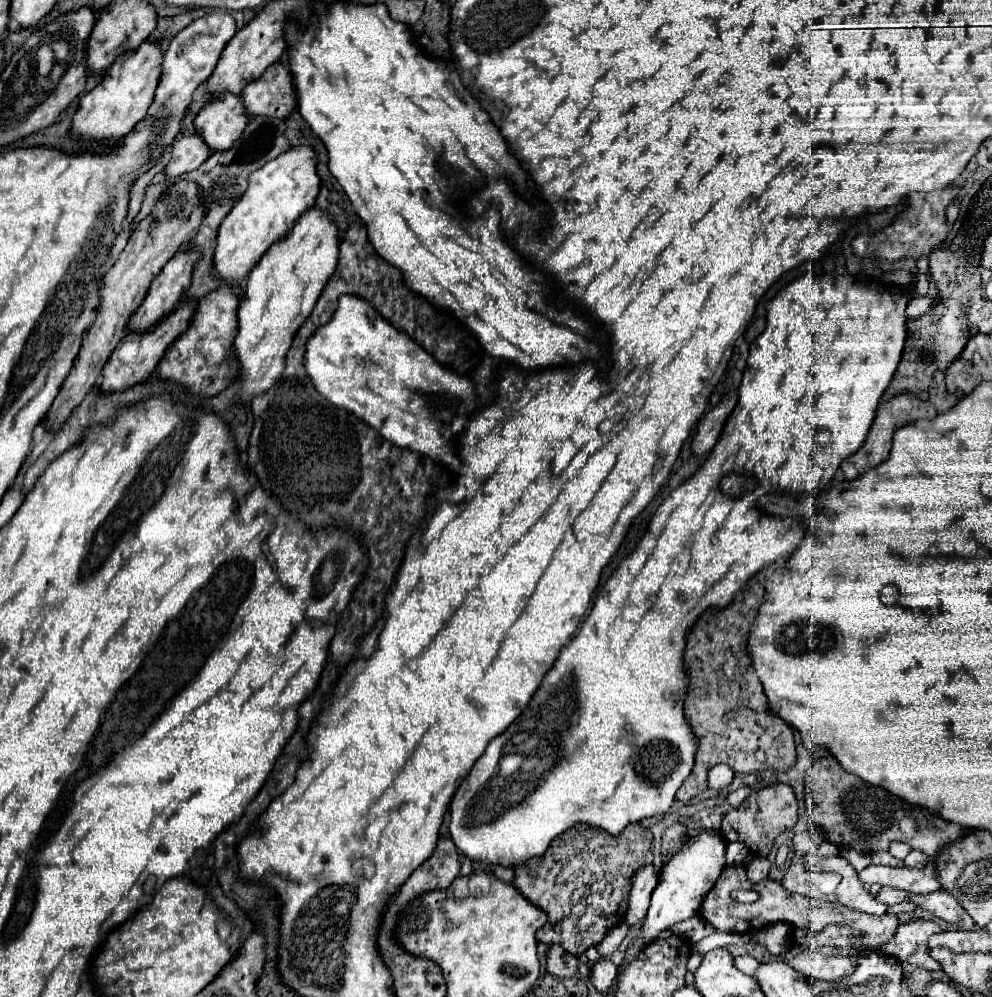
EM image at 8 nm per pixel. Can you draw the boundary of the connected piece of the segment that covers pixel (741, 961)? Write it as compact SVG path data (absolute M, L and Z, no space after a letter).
M737 956L734 958L735 966L739 970L744 971L747 974L750 974L756 971L760 963L753 957L750 956Z

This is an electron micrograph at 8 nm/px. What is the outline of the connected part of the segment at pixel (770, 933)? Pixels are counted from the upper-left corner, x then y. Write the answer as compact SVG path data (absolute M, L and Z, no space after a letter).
M787 923L767 925L765 929L755 931L751 937L755 939L755 945L763 947L769 955L783 955L791 949L791 927Z

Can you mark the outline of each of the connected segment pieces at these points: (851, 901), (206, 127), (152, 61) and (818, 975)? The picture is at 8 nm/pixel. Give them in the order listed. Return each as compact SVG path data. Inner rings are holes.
M843 857L823 859L819 863L819 867L823 867L823 871L835 871L835 873L839 873L843 877L839 887L837 887L837 891L833 895L829 895L827 899L843 903L845 907L851 907L855 911L865 911L865 913L873 913L873 915L883 915L887 911L887 907L883 903L879 903L863 887L863 883L859 881L857 871Z
M223 93L205 103L195 119L195 131L211 151L227 151L241 137L247 121L239 97Z
M143 43L137 51L131 51L119 57L109 73L105 73L103 81L89 91L81 101L79 109L73 117L69 135L71 139L89 137L95 141L121 141L125 135L133 131L133 127L147 115L147 109L153 101L153 93L161 75L161 49L153 43Z
M805 949L786 962L805 977L823 981L835 981L853 973L853 963L849 957L827 957L817 949Z

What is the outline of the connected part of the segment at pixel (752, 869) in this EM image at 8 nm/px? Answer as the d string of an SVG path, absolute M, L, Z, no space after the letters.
M755 857L747 865L747 877L751 883L759 883L769 875L769 869L771 869L771 861L767 857Z

